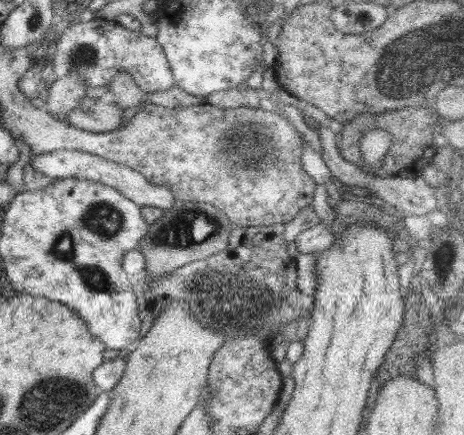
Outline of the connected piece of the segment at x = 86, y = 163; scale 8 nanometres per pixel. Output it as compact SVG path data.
M55 150L37 154L33 157L30 164L36 171L39 171L49 180L52 178L79 178L82 180L101 182L117 189L119 193L127 196L127 198L138 203L140 206L157 207L167 210L171 209L177 202L176 197L167 187L155 185L154 183L146 181L146 177L138 171L85 151Z

